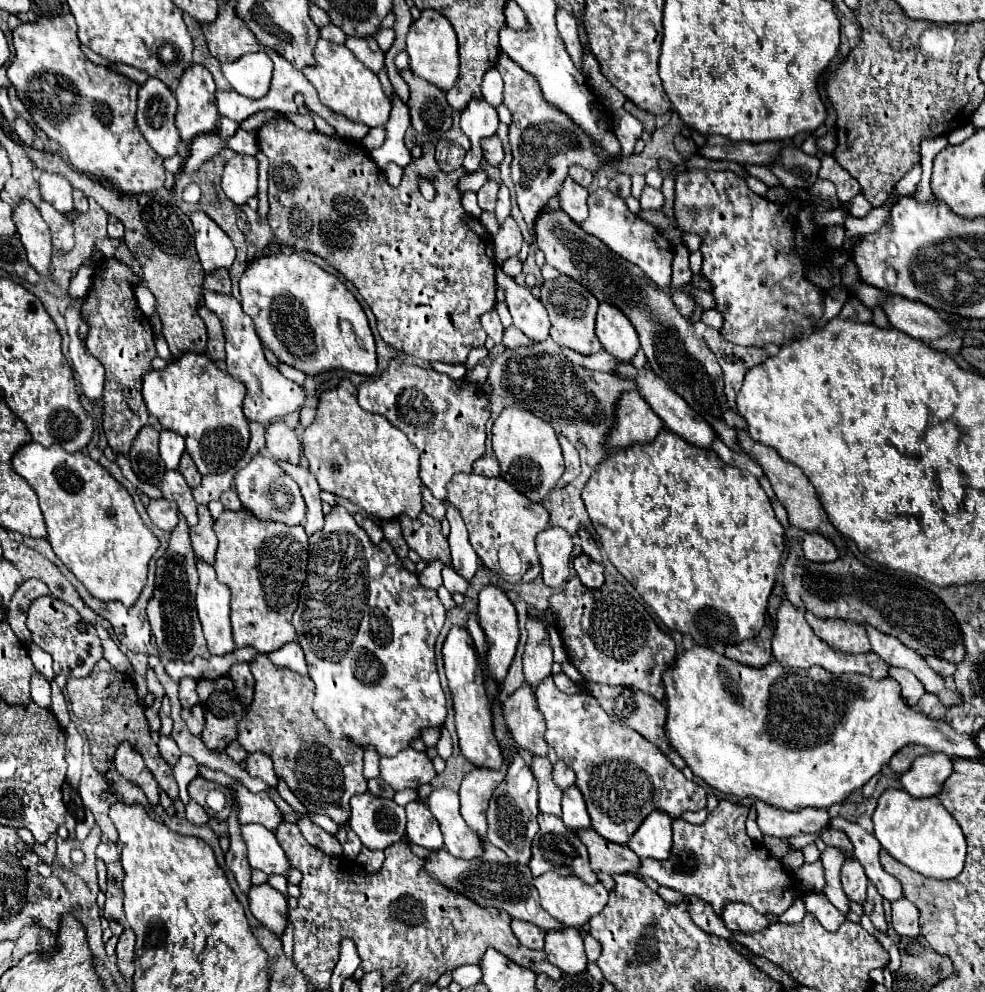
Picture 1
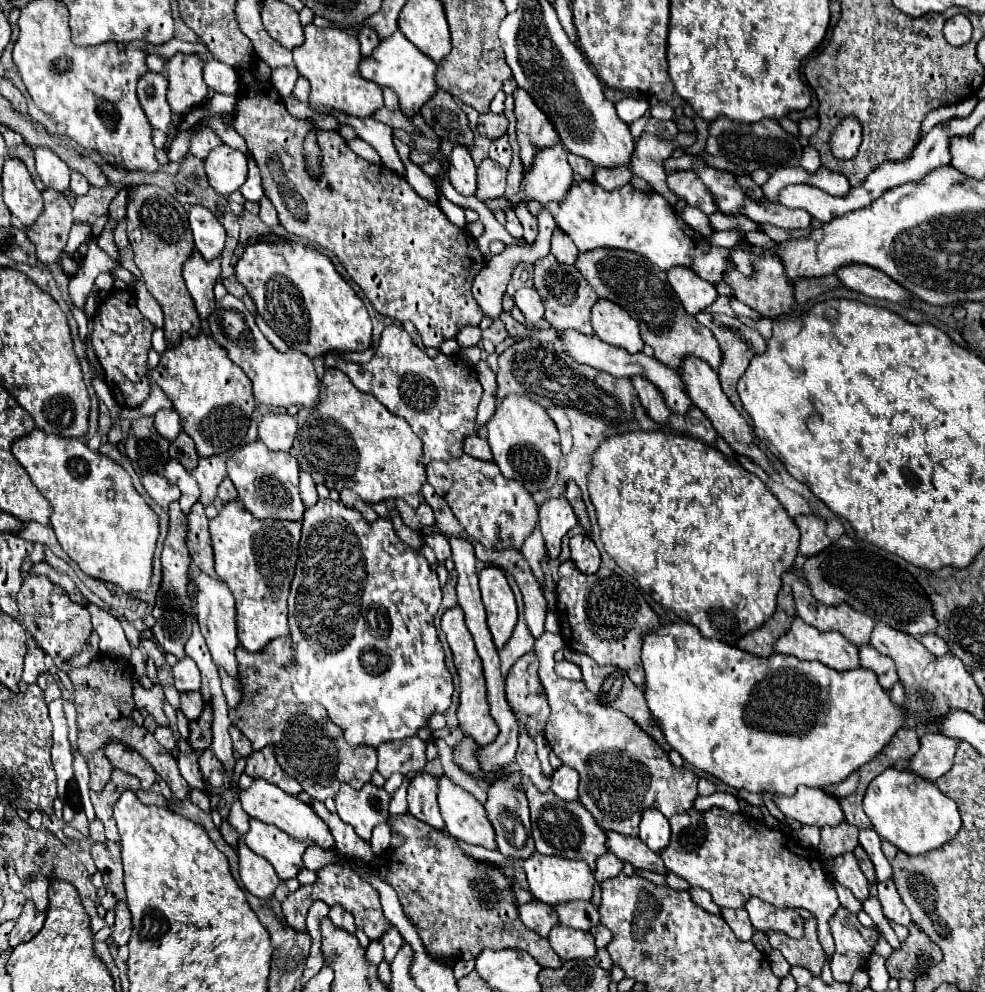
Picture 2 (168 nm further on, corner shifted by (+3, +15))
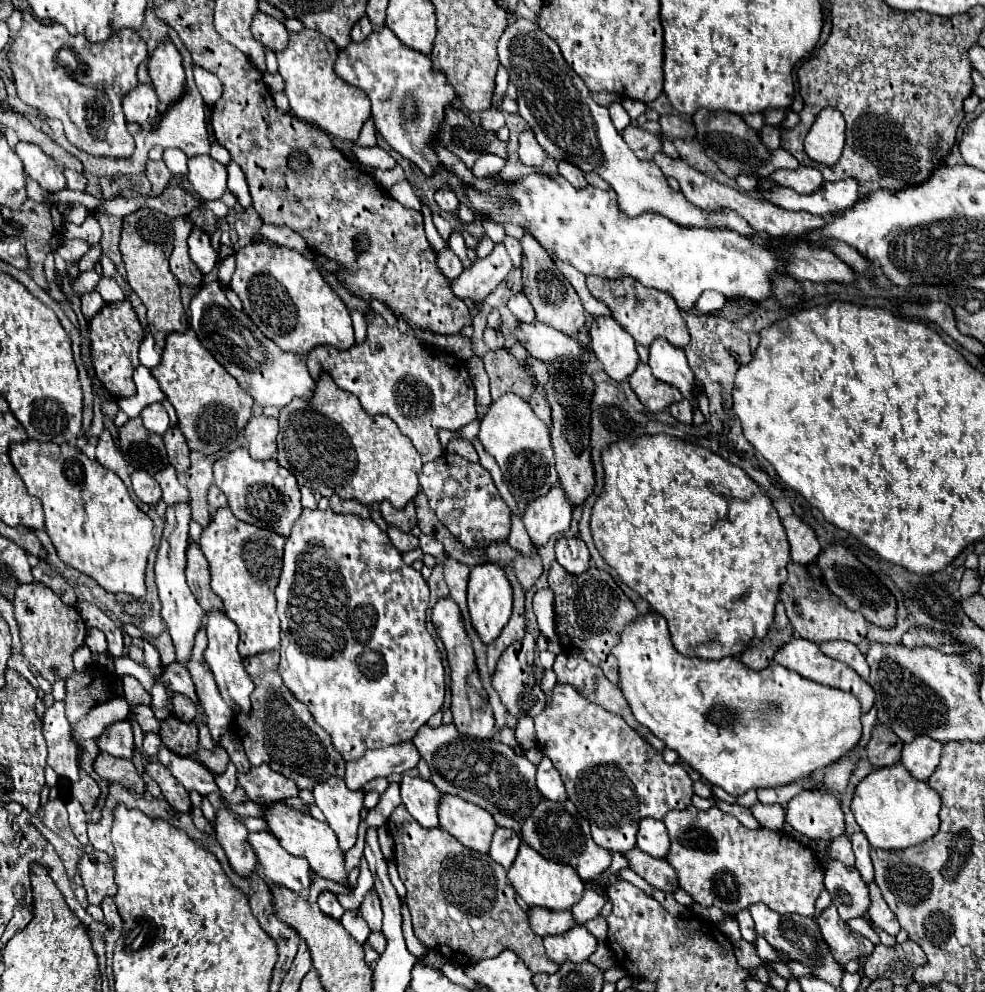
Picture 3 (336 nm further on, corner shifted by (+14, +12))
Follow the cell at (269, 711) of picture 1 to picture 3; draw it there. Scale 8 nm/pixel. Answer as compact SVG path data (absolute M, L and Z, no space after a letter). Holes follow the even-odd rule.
M265 651L247 657L243 659L243 665L255 683L255 691L251 693L251 713L235 717L235 731L241 735L251 765L267 763L273 771L293 779L299 789L309 791L333 775L343 777L345 759L333 747L331 737L315 723L309 709L283 685L277 671L279 651Z

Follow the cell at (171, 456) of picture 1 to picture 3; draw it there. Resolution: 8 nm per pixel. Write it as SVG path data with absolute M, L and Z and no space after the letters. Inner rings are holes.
M151 403L147 405L143 411L141 411L141 419L143 419L143 425L151 431L151 433L157 433L157 435L163 435L167 429L169 429L169 417L167 417L167 411L161 403Z

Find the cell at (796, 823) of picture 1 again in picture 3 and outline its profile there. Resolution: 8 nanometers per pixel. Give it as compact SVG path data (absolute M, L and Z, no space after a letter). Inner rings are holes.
M811 789L795 795L785 805L787 823L811 839L835 839L845 833L841 801L823 789Z

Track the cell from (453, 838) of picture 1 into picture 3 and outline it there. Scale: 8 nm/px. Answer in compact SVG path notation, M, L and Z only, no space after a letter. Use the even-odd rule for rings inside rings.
M443 795L439 805L439 821L441 829L479 853L489 851L493 831L497 829L491 813L453 795Z

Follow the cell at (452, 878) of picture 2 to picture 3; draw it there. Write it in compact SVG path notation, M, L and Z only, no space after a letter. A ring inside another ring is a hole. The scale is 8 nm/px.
M399 805L391 813L391 817L387 819L387 827L395 839L395 863L399 877L407 887L407 907L411 911L413 931L425 947L429 947L431 951L439 951L447 957L447 961L459 963L461 967L477 963L477 959L493 957L505 949L511 949L525 961L531 973L555 973L559 969L559 965L545 955L543 939L535 935L529 927L527 913L517 905L515 889L507 879L507 871L499 863L495 863L489 855L477 853L461 845L453 835L441 831L441 827L421 827L409 815L409 811L405 811L405 805Z

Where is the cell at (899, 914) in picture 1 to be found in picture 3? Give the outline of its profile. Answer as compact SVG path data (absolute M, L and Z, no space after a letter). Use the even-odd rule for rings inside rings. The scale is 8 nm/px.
M875 883L869 885L869 891L871 891L871 907L869 907L869 919L881 927L883 931L887 931L889 935L897 935L899 933L899 921L895 919L893 911L887 907L885 899L881 897L881 891Z

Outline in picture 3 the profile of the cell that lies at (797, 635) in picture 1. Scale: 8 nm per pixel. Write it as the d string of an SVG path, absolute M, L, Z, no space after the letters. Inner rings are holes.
M793 635L791 641L777 651L777 655L775 655L773 661L779 663L779 665L783 665L783 667L787 667L787 669L791 669L791 671L795 671L795 673L799 673L799 675L803 675L803 677L807 677L807 679L811 679L811 681L817 681L817 683L821 683L821 685L829 685L829 687L835 687L835 689L841 689L841 691L853 691L853 695L855 695L855 697L859 699L859 703L861 703L861 711L863 711L863 713L867 713L867 711L873 707L875 693L873 693L871 685L869 685L865 679L861 679L861 677L859 677L851 667L847 667L845 663L835 661L835 659L831 659L831 657L825 657L825 655L819 651L817 643L813 643L813 641L807 641L807 639L801 639L801 637Z

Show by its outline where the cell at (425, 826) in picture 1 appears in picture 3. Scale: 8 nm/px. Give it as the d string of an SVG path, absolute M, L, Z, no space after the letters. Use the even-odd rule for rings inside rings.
M405 775L401 781L401 797L407 805L407 811L423 827L439 827L437 803L441 803L441 793L431 781Z

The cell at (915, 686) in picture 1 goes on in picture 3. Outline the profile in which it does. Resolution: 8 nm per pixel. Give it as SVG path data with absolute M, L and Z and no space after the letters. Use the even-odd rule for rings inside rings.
M825 641L825 643L819 643L819 649L823 655L833 657L841 663L847 663L863 679L869 679L869 665L867 665L865 655L861 653L861 649L857 645L847 643L847 641Z

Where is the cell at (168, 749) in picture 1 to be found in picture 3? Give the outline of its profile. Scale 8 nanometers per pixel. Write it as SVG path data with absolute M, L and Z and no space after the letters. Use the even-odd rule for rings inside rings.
M147 733L145 739L143 739L143 753L149 755L149 757L155 757L157 751L159 751L159 747L161 747L161 739L159 739L159 735L155 735L155 733Z

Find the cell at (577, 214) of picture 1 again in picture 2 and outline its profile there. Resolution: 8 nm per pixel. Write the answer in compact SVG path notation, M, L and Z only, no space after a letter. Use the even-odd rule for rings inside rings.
M556 144L536 154L532 170L526 174L520 192L512 196L510 202L518 204L522 198L528 198L546 206L552 200L564 200L572 184L574 172L566 160L566 148Z

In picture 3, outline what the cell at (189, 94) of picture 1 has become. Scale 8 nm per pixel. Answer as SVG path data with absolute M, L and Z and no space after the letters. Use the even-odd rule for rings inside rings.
M161 39L161 43L149 55L147 71L163 105L171 105L181 97L185 89L183 59L171 39Z

